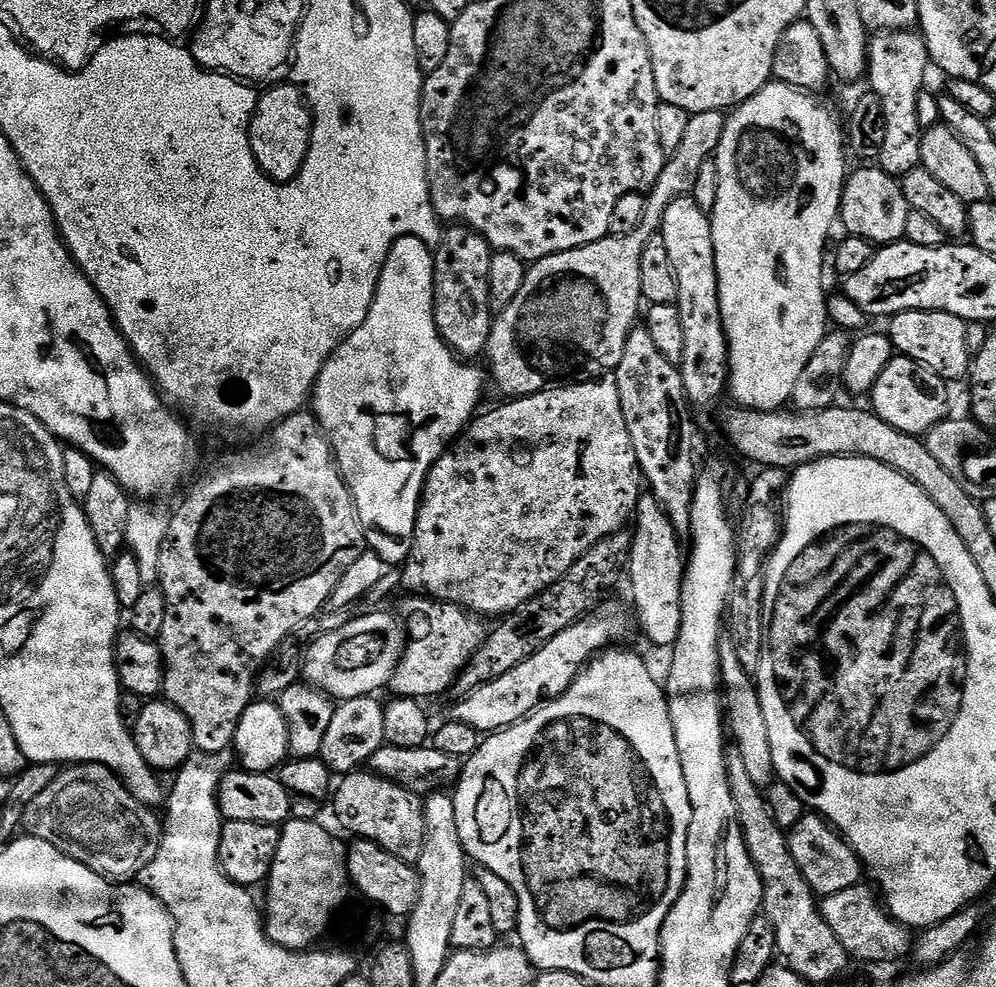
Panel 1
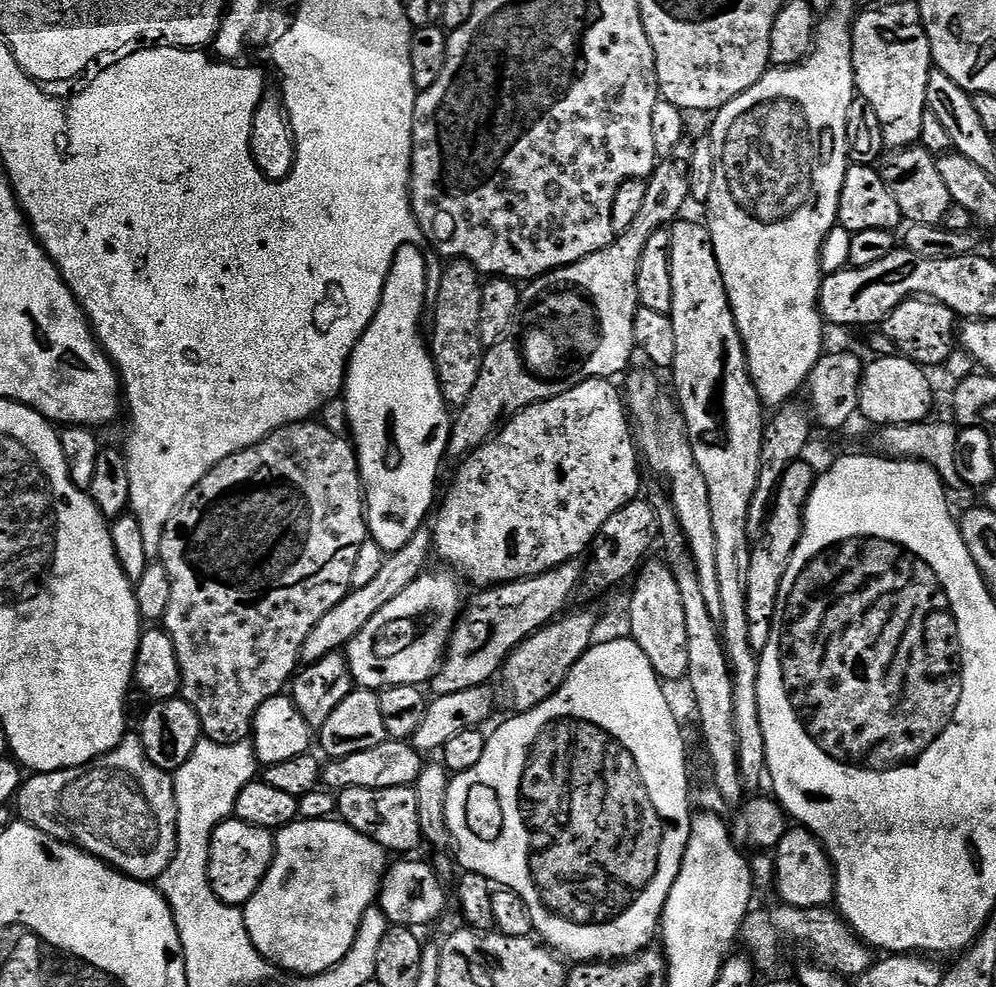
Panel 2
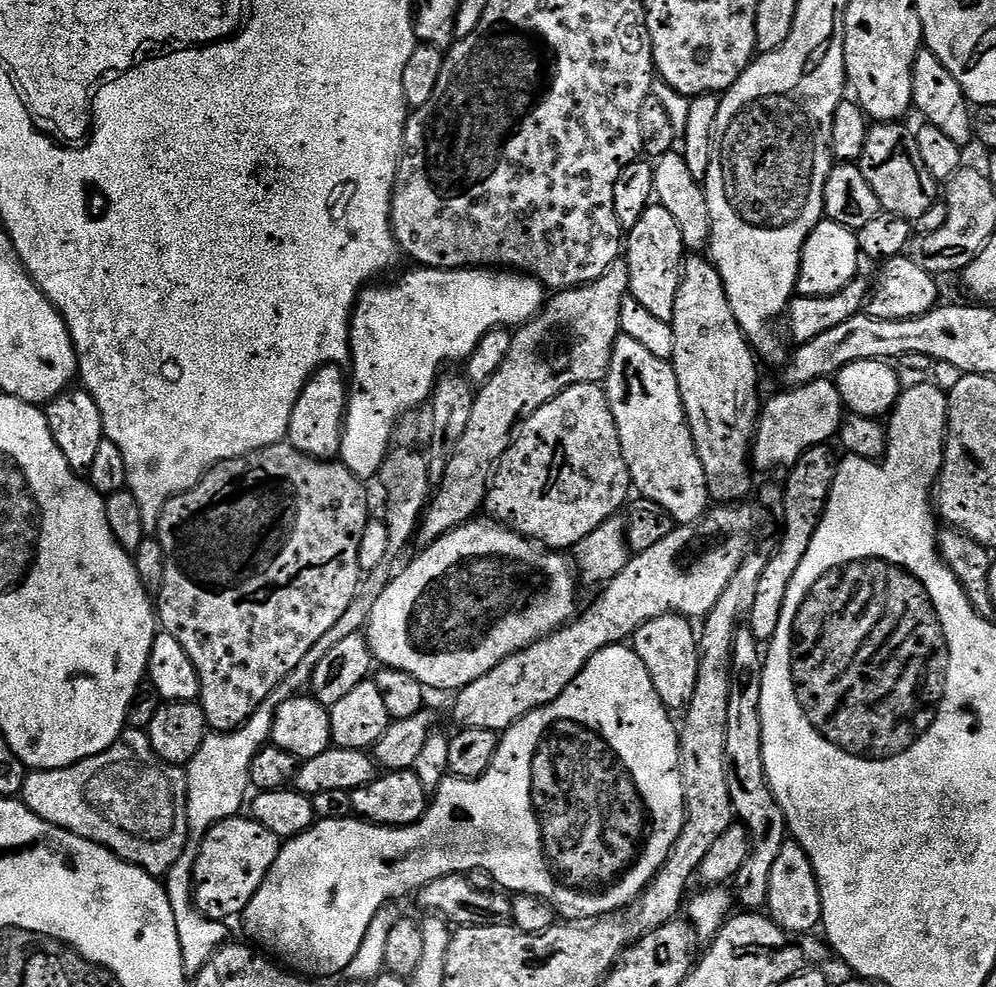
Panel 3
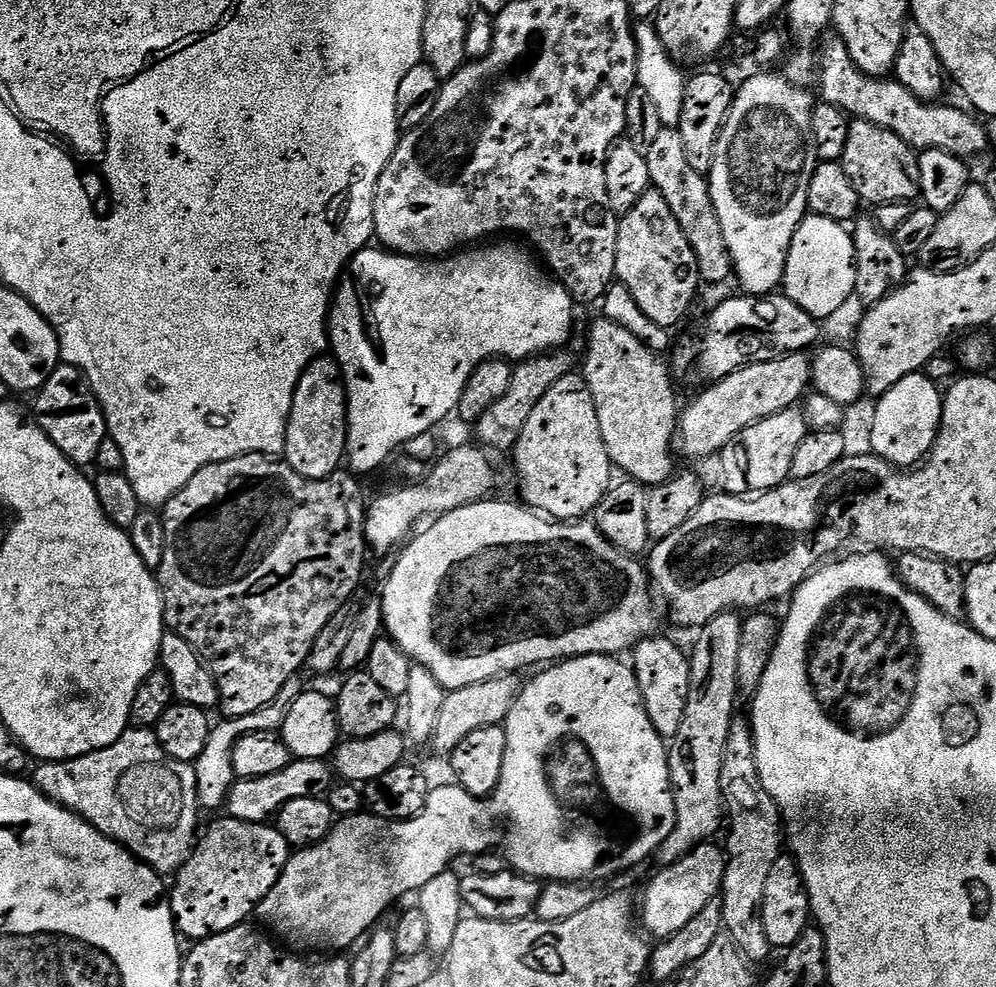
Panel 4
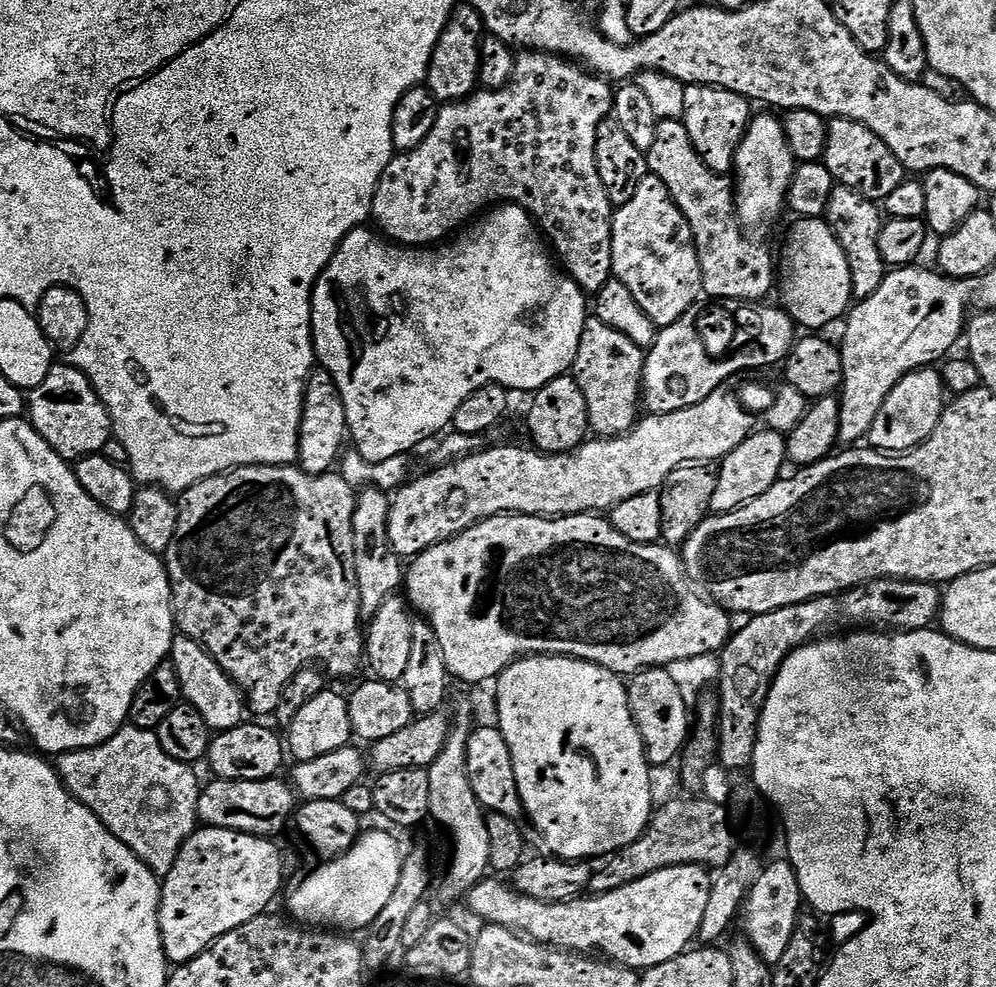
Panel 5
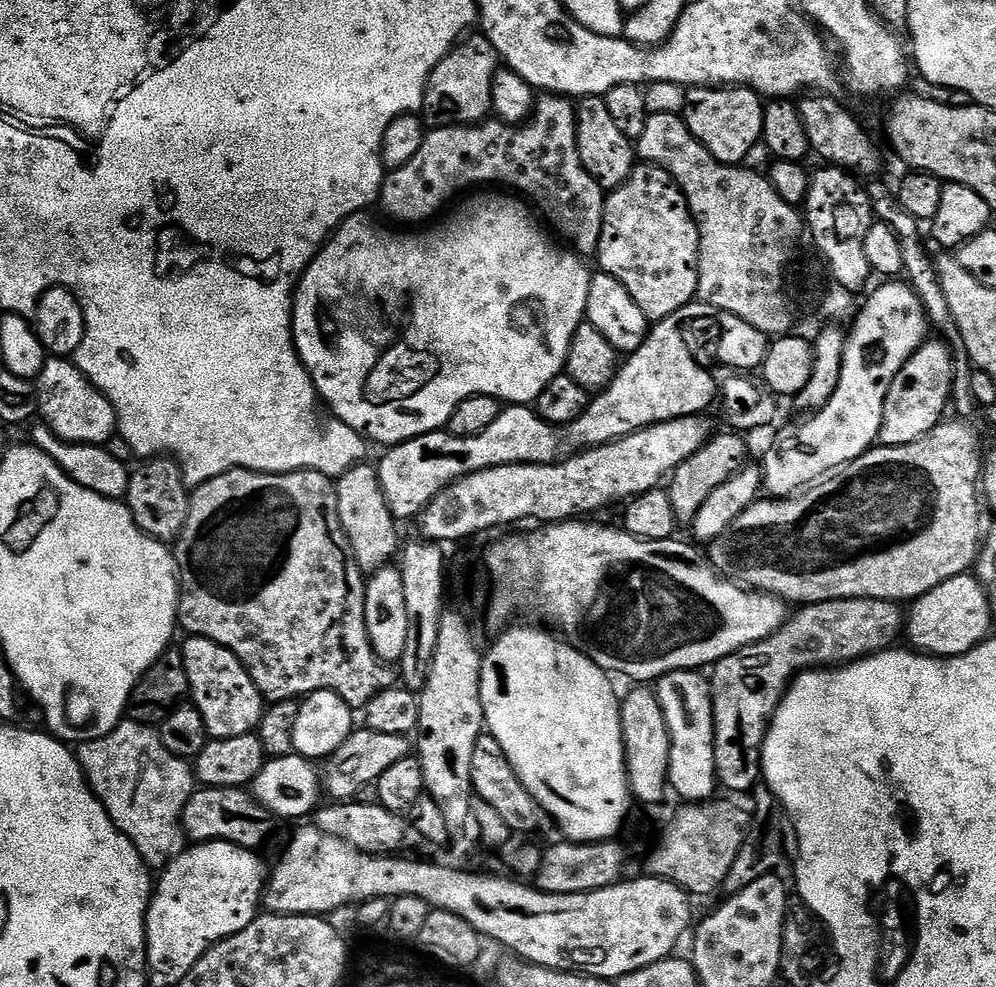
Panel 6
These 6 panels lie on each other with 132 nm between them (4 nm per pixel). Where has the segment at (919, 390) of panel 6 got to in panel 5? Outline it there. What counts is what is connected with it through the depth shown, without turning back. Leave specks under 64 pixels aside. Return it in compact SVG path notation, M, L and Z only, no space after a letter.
M929 366L918 372L904 376L894 390L882 402L882 410L874 418L874 426L869 430L866 440L871 447L889 454L910 452L930 438L938 426L940 415L946 407L944 377L935 367Z

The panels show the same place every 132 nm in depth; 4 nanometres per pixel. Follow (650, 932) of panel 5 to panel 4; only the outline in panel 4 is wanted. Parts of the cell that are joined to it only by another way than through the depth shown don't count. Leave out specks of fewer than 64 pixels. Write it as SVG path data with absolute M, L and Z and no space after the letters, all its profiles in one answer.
M716 842L699 844L694 850L690 850L690 854L686 854L678 862L663 865L659 869L660 873L653 878L648 889L644 892L644 904L642 900L643 927L649 933L652 931L656 938L667 938L678 934L678 930L682 930L682 926L686 926L686 922L691 922L693 918L698 918L698 914L702 914L702 910L706 910L708 903L719 897L724 886L727 865L728 853L721 845L719 848Z

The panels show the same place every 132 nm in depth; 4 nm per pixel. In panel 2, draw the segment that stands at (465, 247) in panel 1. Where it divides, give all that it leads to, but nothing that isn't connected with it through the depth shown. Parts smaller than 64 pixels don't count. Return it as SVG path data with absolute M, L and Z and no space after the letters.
M453 260L447 266L449 268L440 280L440 289L434 292L436 321L432 324L432 336L430 332L430 351L442 394L453 409L459 410L474 391L474 382L480 377L486 351L480 337L484 284L482 274L469 260Z

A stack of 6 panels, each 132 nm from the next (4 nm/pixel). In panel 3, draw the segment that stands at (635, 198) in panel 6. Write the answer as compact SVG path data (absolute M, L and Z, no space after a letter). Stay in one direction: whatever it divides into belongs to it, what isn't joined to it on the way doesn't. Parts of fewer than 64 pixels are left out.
M659 202L649 204L636 225L627 229L626 263L629 293L638 302L642 302L642 306L646 306L654 318L671 321L685 259L686 249L682 242L682 230L678 230L678 222L674 222L670 210L663 208Z

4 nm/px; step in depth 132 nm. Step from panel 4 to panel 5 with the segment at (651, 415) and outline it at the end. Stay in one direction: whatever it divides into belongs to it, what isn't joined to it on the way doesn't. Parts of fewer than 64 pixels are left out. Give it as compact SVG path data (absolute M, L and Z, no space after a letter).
M589 318L584 323L578 354L570 372L578 382L578 390L582 390L582 398L586 398L588 426L597 437L622 436L636 427L642 412L645 355L645 349L634 346L630 338L618 334L618 330L606 326L600 320Z

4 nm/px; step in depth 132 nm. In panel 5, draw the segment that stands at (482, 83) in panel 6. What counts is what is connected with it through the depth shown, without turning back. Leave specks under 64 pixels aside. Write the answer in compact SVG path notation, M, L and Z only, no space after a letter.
M467 2L457 3L434 46L432 61L428 63L426 87L441 105L467 100L477 91L480 83L480 43L485 35L486 29L478 10Z

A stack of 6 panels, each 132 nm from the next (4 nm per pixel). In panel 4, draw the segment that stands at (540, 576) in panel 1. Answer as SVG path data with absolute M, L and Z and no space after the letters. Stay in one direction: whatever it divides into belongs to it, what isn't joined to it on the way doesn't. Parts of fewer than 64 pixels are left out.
M583 375L564 376L554 382L554 386L546 390L546 394L542 394L538 406L534 406L534 414L530 414L530 418L526 418L526 426L522 426L522 434L516 443L514 455L516 476L520 479L519 499L527 507L547 514L557 522L580 522L595 513L596 507L614 483L614 465L606 450L606 442L602 442L594 394L590 394L590 386Z

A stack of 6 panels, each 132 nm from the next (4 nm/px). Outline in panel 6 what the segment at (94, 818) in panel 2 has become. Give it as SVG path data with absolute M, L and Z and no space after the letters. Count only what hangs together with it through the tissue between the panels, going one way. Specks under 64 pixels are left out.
M129 719L121 722L110 734L79 745L78 759L88 787L102 802L106 814L110 814L118 830L132 840L149 869L167 868L172 857L181 851L184 807L194 791L194 772L189 761L170 754L170 750L166 750L166 746L160 741L159 731L155 727Z

